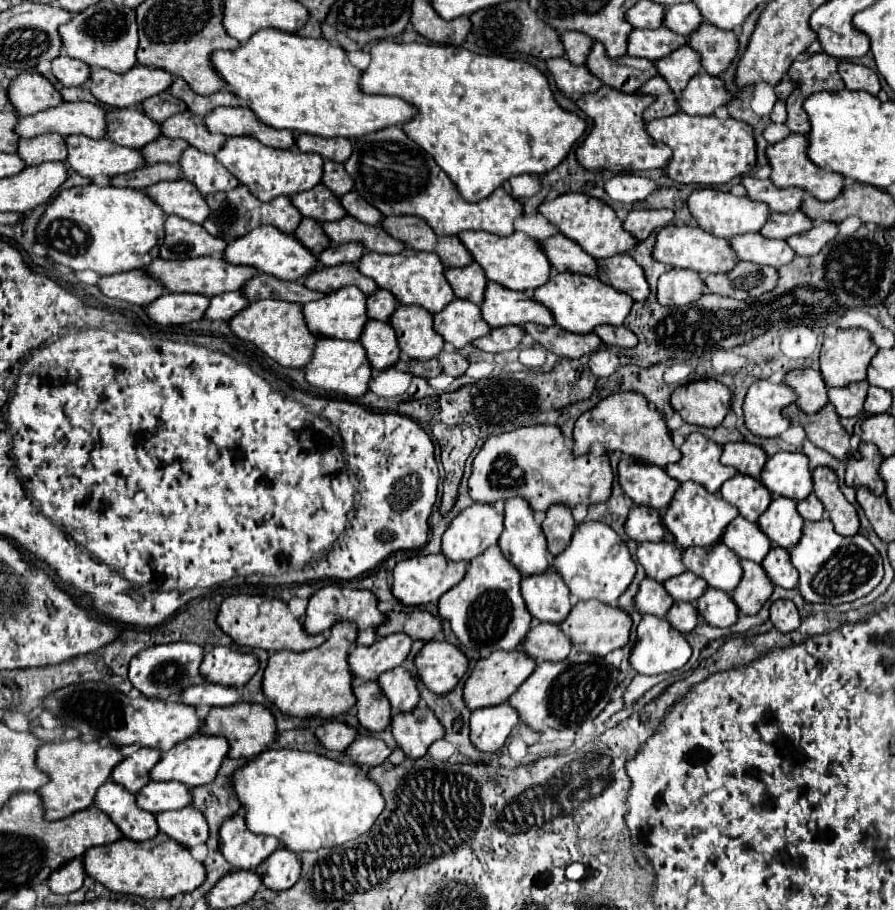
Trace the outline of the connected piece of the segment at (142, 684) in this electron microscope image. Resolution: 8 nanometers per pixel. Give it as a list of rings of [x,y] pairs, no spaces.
[[[172,642],[162,646],[152,646],[142,650],[142,654],[136,654],[130,662],[128,678],[136,690],[140,690],[146,698],[158,698],[158,700],[178,700],[180,694],[196,684],[206,682],[200,674],[200,664],[204,658],[204,648],[194,642]]]

